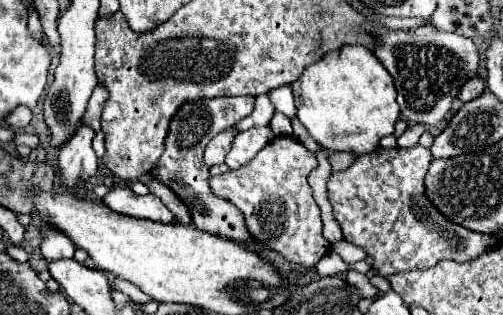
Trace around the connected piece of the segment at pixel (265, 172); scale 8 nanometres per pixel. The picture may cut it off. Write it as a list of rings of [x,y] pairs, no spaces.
[[[278,136],[246,166],[210,178],[210,188],[214,194],[238,206],[248,230],[260,238],[260,242],[268,244],[288,262],[312,268],[330,250],[330,242],[322,236],[320,208],[308,186],[308,174],[316,166],[316,158],[294,136]]]

